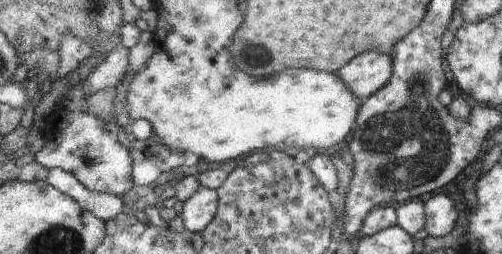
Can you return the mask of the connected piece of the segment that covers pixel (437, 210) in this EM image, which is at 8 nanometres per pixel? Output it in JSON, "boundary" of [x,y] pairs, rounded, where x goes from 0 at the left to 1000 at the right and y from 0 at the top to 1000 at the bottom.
{"boundary":[[[865,764],[847,799],[847,906],[855,925],[892,921],[912,866],[906,795],[886,764]]]}

